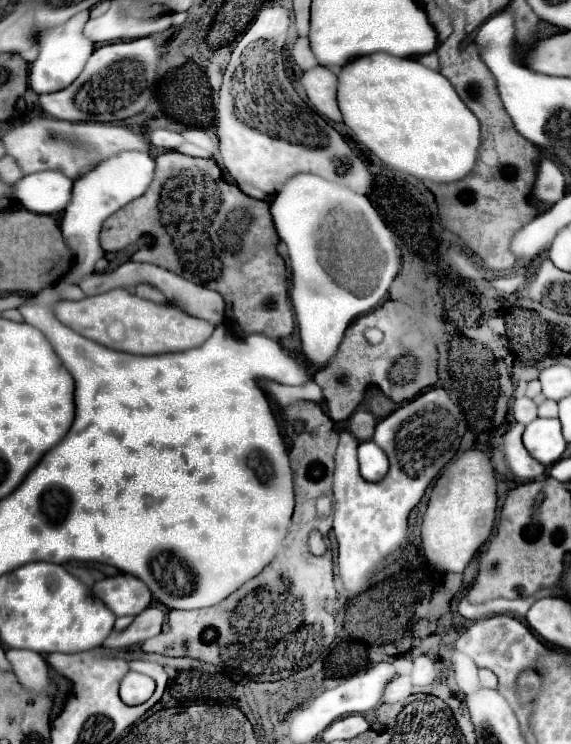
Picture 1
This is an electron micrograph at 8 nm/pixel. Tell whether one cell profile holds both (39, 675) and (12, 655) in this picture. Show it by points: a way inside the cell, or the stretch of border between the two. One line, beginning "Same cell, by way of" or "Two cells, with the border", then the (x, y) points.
Same cell, by way of (28, 666)

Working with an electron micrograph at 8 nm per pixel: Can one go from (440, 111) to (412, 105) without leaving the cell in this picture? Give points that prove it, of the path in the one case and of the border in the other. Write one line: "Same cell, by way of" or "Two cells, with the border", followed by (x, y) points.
Same cell, by way of (424, 113)

